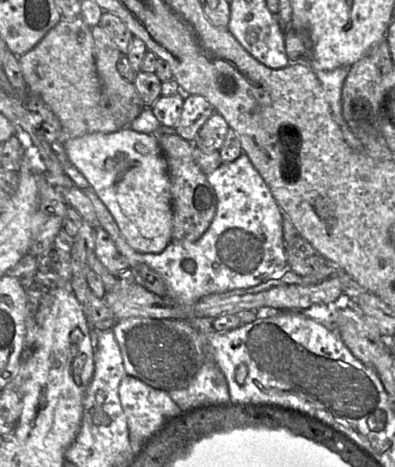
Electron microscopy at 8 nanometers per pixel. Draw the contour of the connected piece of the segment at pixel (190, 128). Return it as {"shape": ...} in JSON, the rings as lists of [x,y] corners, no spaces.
{"shape":[[[200,95],[187,96],[175,127],[176,133],[184,140],[193,143],[199,130],[213,113],[215,111],[212,105],[204,97]]]}

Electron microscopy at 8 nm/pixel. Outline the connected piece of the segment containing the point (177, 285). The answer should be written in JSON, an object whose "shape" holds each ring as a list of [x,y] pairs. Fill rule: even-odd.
{"shape":[[[246,154],[236,160],[222,164],[206,175],[217,196],[216,214],[205,233],[195,242],[170,241],[160,253],[138,253],[137,261],[157,272],[167,286],[167,297],[171,301],[190,307],[201,298],[238,289],[248,289],[269,279],[274,279],[287,269],[285,243],[283,241],[282,211],[270,189],[252,165]],[[185,260],[195,262],[195,270],[188,273],[182,268]]]}

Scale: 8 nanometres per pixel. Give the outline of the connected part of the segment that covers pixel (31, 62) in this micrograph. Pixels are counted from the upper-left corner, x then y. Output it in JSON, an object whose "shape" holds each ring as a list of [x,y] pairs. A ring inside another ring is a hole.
{"shape":[[[82,16],[73,19],[62,17],[41,40],[27,53],[18,56],[23,78],[32,94],[37,94],[59,118],[66,137],[80,137],[91,133],[113,133],[123,128],[110,114],[105,103],[94,57],[94,40],[91,27]]]}

